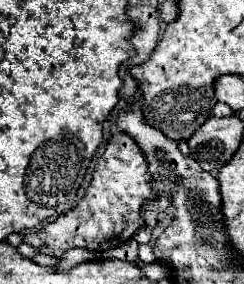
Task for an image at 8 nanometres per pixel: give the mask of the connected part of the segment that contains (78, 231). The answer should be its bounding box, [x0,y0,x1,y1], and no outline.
[24,132,154,252]

